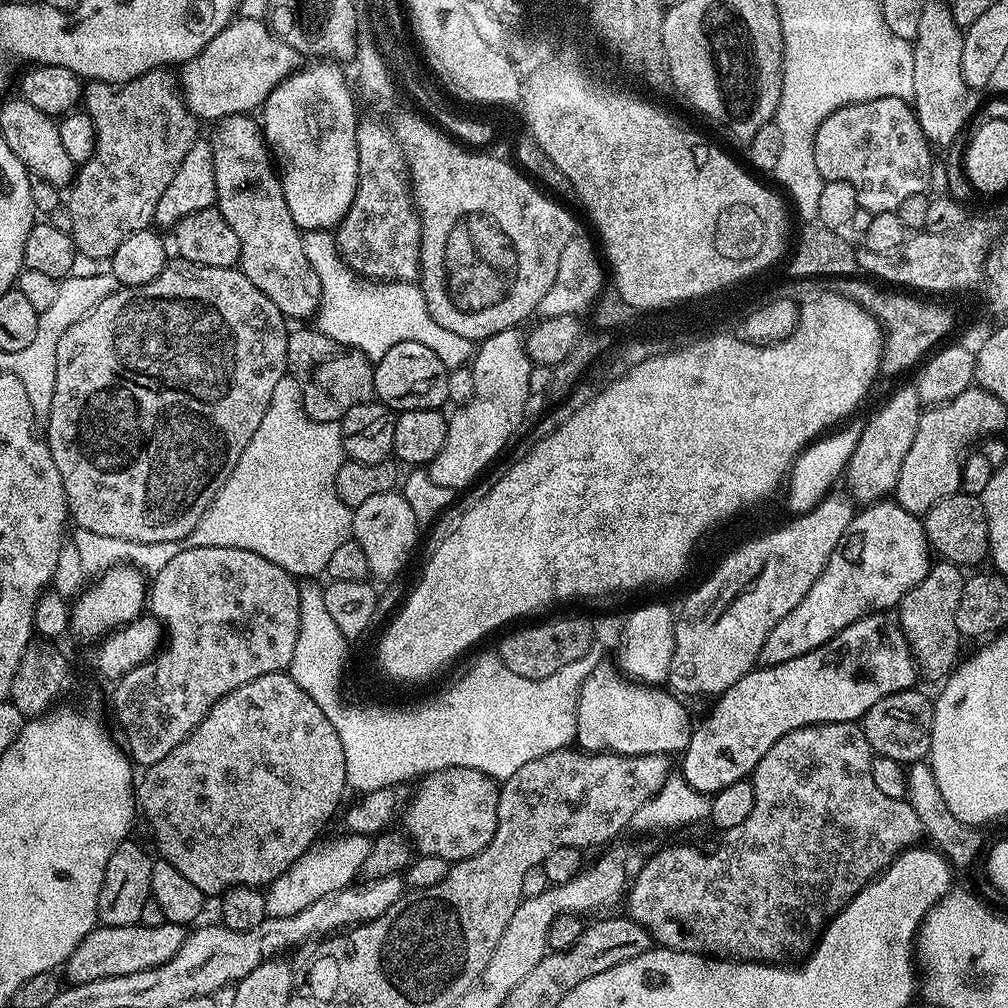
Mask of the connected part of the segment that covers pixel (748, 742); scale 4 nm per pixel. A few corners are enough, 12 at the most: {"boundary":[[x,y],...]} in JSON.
{"boundary":[[864,616],[757,666],[695,725],[699,793],[749,779],[808,724],[859,721],[909,687],[888,624]]}

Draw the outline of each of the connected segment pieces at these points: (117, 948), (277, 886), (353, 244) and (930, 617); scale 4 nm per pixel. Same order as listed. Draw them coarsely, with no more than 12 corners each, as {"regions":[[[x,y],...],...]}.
{"regions":[[[183,924],[97,926],[62,972],[73,985],[162,966]],[[367,836],[304,853],[266,888],[268,916],[294,916],[360,876]],[[356,129],[336,246],[365,278],[417,279],[420,218],[393,133]],[[933,563],[898,605],[928,680],[961,659],[954,622],[965,573]]]}

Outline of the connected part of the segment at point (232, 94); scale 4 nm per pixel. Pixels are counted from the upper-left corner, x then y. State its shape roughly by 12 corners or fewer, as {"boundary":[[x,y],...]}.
{"boundary":[[236,18],[178,72],[192,115],[252,114],[301,67],[264,20]]}

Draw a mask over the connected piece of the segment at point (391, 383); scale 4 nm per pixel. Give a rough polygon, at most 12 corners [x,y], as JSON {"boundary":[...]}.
{"boundary":[[422,342],[386,350],[375,399],[397,413],[443,409],[449,371]]}

